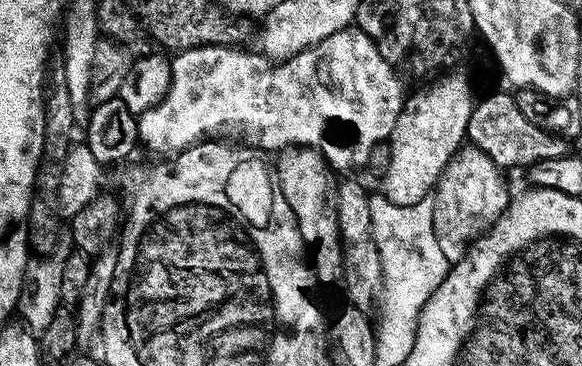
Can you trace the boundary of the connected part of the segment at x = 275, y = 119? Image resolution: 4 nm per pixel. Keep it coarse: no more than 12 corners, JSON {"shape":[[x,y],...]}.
{"shape":[[353,25],[267,67],[171,60],[138,117],[164,157],[209,137],[367,164],[406,98]]}

